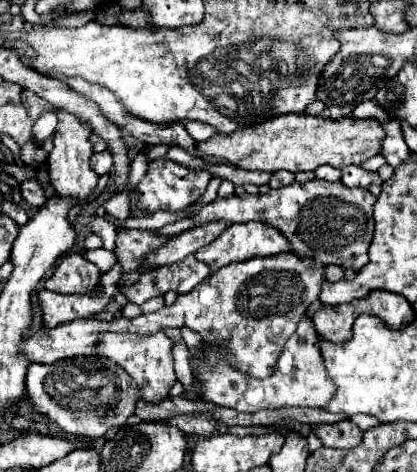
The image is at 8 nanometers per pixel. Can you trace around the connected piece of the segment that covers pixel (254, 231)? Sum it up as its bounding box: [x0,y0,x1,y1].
[195,222,289,272]

